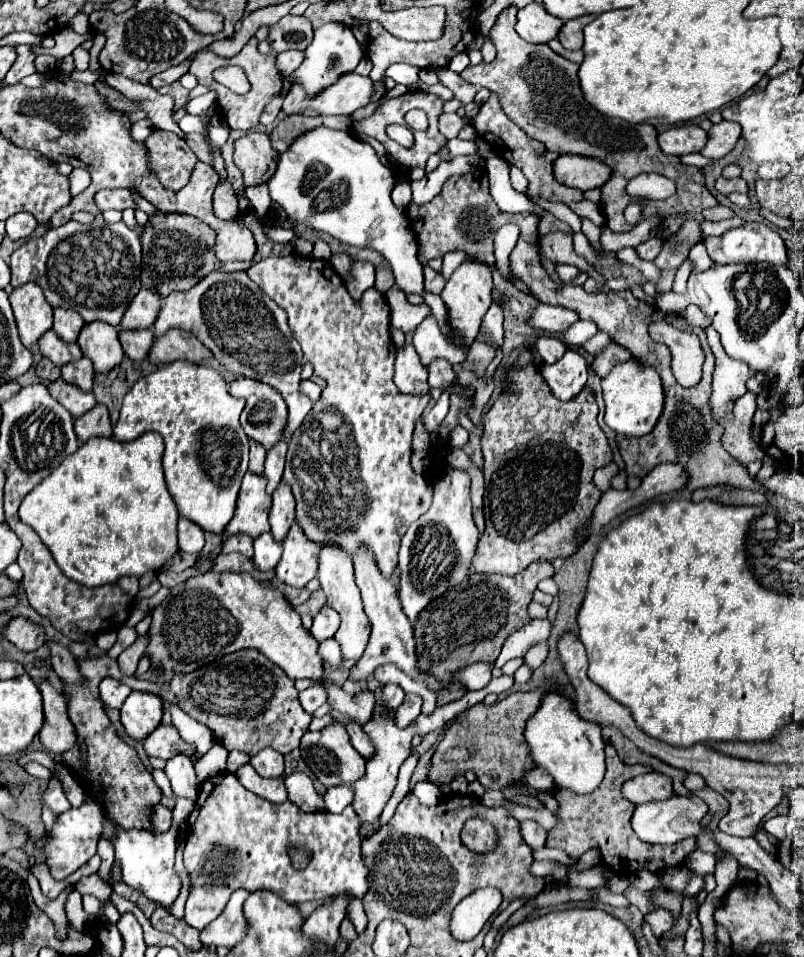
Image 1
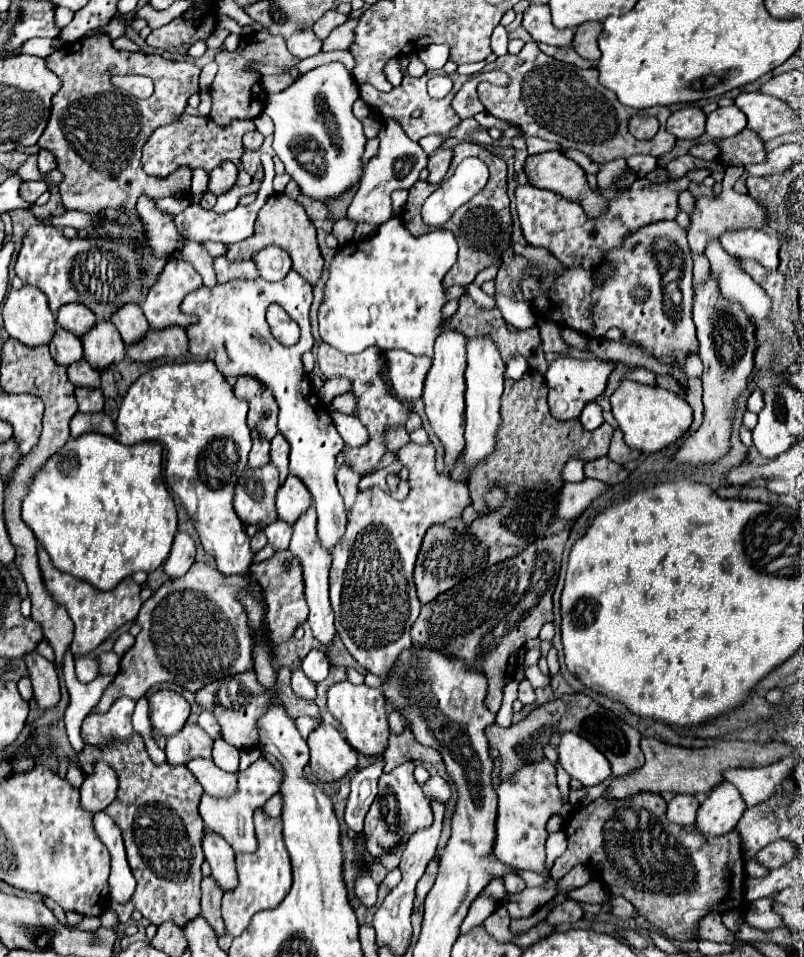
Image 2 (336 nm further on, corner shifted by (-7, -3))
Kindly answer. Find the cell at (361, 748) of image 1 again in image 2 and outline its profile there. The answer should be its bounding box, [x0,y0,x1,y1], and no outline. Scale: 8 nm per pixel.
[364,762,432,858]

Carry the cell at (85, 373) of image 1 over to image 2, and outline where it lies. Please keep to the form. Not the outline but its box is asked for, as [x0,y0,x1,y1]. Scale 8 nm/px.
[68,358,100,388]

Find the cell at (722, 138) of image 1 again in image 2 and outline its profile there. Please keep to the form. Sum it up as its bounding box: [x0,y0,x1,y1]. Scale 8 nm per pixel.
[706,106,746,140]

